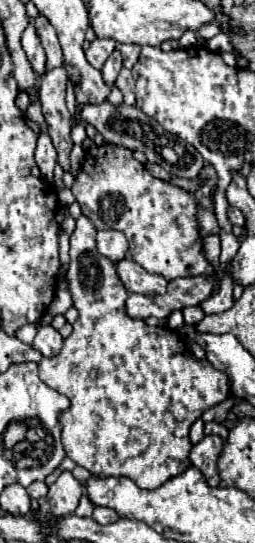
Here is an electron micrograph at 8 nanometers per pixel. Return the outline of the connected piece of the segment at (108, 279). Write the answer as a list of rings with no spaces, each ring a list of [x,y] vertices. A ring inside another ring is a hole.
[[[80,216],[76,220],[76,230],[74,234],[70,236],[70,270],[66,274],[66,280],[68,280],[68,286],[70,286],[70,292],[72,292],[72,302],[74,302],[74,308],[78,310],[78,320],[74,322],[74,330],[72,334],[64,340],[64,346],[60,350],[58,356],[54,358],[42,358],[42,362],[38,364],[40,368],[40,380],[44,384],[48,384],[50,388],[54,388],[56,392],[68,396],[70,400],[70,408],[66,408],[62,414],[60,414],[60,424],[62,424],[62,444],[64,444],[64,450],[66,450],[66,456],[70,460],[74,460],[78,466],[90,470],[92,474],[96,476],[126,476],[130,480],[134,480],[138,484],[138,488],[144,488],[144,490],[152,490],[152,488],[160,488],[160,484],[168,482],[170,478],[178,476],[180,472],[184,472],[184,468],[188,468],[190,460],[188,460],[188,452],[192,450],[192,444],[190,444],[190,438],[188,438],[188,430],[190,426],[194,424],[194,420],[198,420],[202,416],[202,412],[206,412],[208,408],[224,402],[228,396],[230,396],[230,384],[228,384],[228,376],[224,376],[224,372],[220,372],[218,368],[212,368],[212,364],[208,364],[208,360],[198,360],[190,350],[188,350],[188,344],[186,344],[186,338],[172,330],[172,328],[162,328],[162,326],[148,326],[144,320],[132,320],[128,316],[128,312],[124,312],[124,304],[126,304],[126,298],[128,298],[128,292],[124,288],[124,284],[120,282],[118,274],[116,274],[116,268],[114,268],[114,262],[108,260],[106,256],[102,256],[98,250],[96,250],[96,228],[92,226],[92,222],[86,218],[86,216]]]

